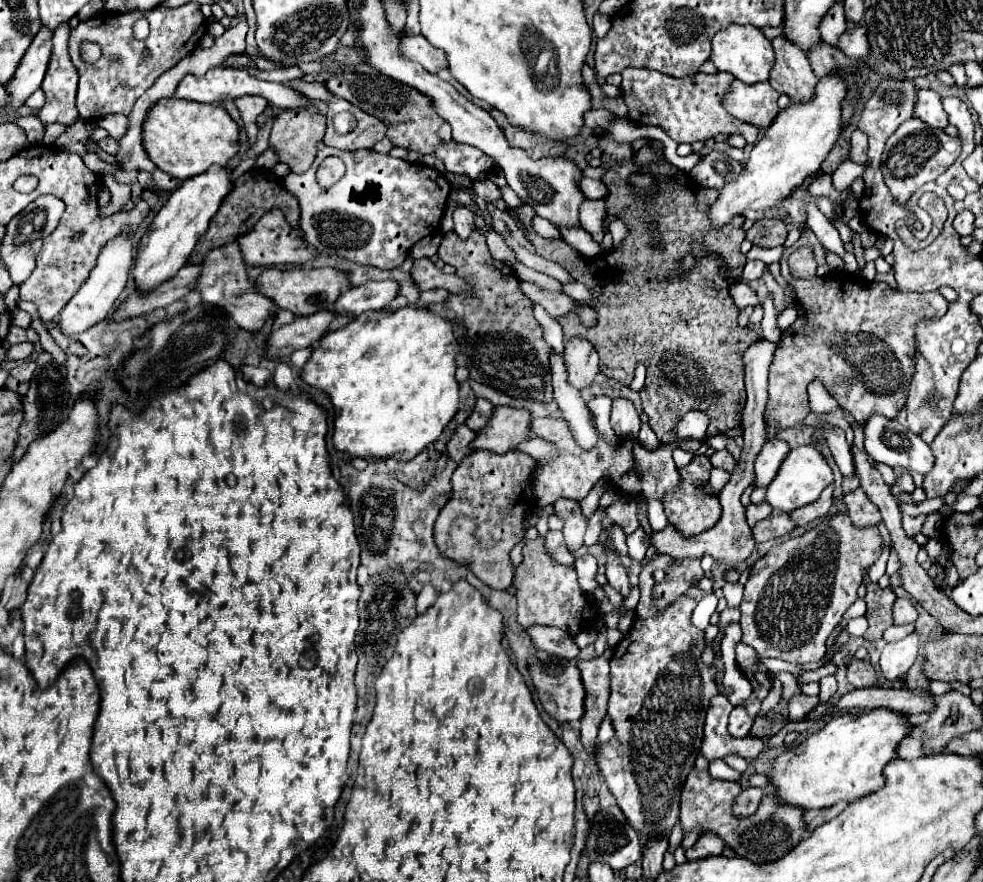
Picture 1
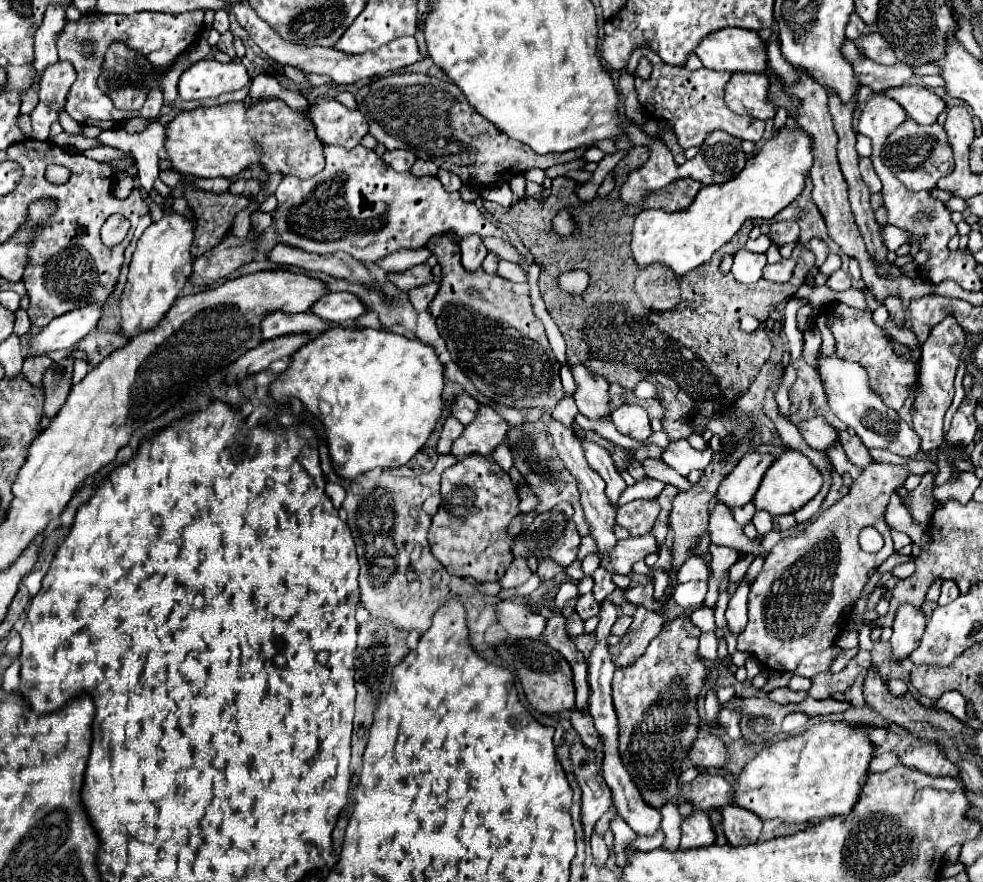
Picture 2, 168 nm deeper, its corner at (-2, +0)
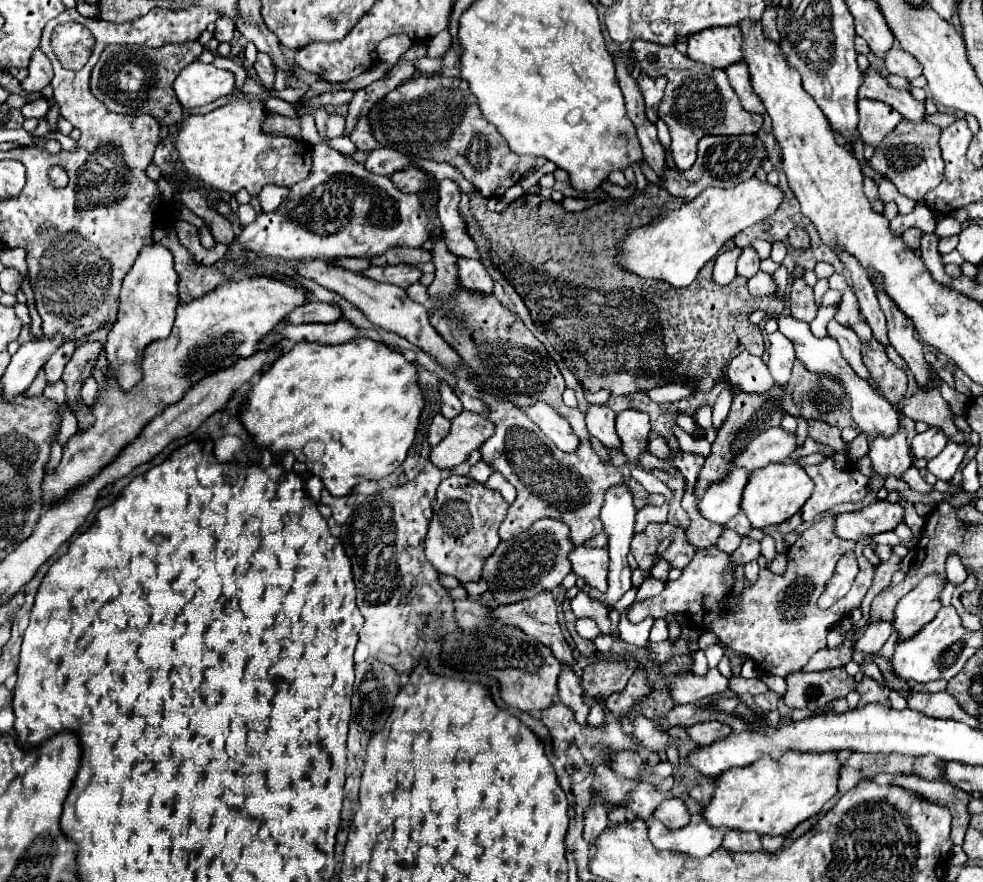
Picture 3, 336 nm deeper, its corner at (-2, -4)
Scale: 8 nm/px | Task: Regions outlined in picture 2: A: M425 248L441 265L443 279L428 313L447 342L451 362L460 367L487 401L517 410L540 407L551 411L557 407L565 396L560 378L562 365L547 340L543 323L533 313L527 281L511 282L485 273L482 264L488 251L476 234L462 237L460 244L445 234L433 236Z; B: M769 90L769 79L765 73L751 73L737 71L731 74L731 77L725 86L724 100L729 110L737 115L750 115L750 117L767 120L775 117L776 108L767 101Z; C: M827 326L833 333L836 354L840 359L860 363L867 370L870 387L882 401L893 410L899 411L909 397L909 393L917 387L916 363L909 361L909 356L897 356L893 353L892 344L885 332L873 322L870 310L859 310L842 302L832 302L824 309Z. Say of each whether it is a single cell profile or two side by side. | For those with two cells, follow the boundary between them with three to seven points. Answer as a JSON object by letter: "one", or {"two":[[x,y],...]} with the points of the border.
{"A":{"two":[[459,244],[459,258],[462,266],[468,270],[481,268]]},"B":"one","C":"one"}

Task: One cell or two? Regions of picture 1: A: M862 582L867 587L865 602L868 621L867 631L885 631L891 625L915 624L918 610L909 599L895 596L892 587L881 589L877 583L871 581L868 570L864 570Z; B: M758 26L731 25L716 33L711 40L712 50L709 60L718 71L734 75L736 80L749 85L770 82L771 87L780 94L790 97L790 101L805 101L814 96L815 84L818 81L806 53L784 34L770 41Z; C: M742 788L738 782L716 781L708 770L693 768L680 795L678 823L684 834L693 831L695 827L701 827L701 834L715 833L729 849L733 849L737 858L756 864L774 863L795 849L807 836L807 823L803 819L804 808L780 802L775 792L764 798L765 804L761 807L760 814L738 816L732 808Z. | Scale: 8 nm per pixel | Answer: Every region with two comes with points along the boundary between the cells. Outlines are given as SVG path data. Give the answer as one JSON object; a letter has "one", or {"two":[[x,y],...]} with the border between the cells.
{"A":{"two":[[898,598],[891,608],[891,619],[894,623]]},"B":{"two":[[771,41],[774,52],[774,65],[770,71],[770,81]]},"C":"one"}

